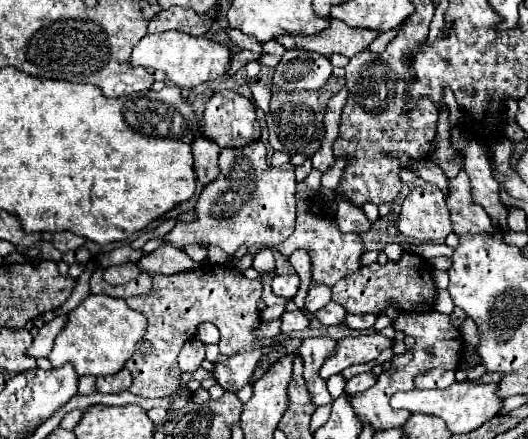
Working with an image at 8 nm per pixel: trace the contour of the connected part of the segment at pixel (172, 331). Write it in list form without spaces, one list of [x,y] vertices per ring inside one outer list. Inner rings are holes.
[[[203,265],[193,271],[175,275],[151,275],[151,293],[129,297],[127,305],[141,311],[147,317],[147,331],[139,341],[139,349],[131,357],[133,385],[131,393],[139,397],[173,397],[179,395],[171,409],[181,409],[191,399],[187,389],[181,391],[181,369],[177,365],[177,355],[181,347],[191,341],[197,333],[199,323],[213,323],[221,331],[219,349],[223,355],[231,357],[249,347],[257,337],[253,333],[259,325],[257,301],[261,299],[261,281],[247,279],[239,269],[231,265]]]

